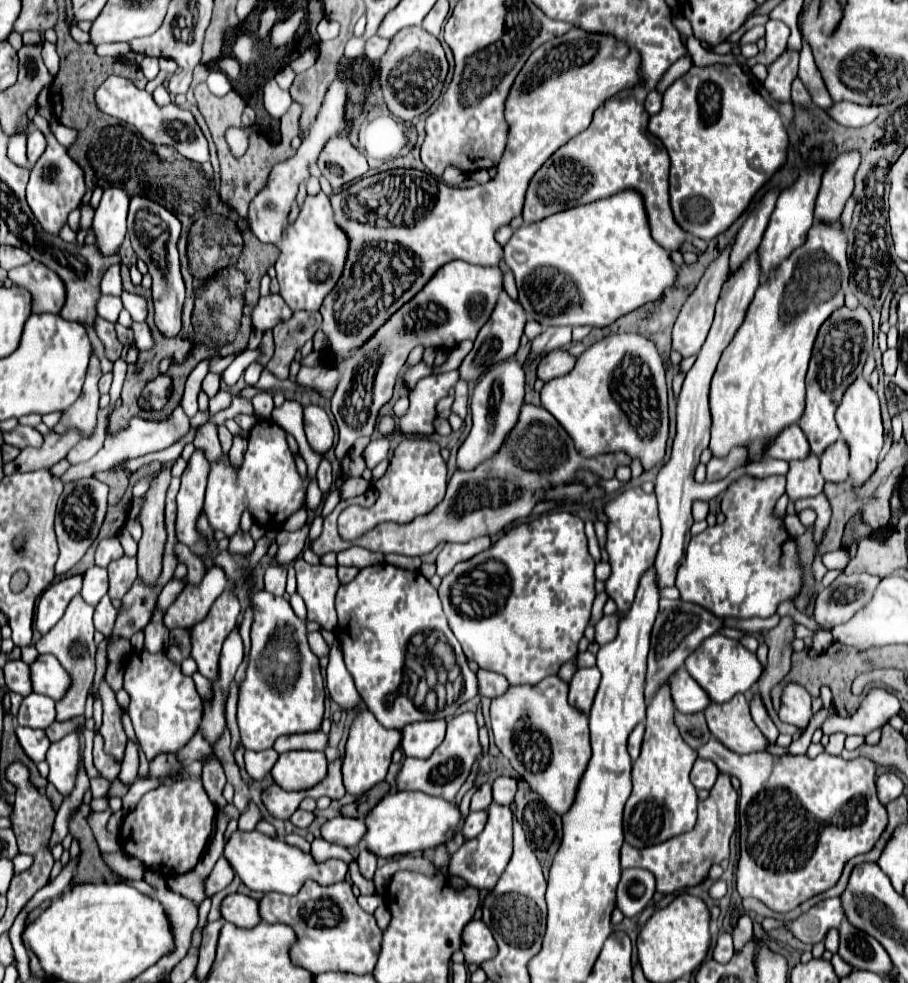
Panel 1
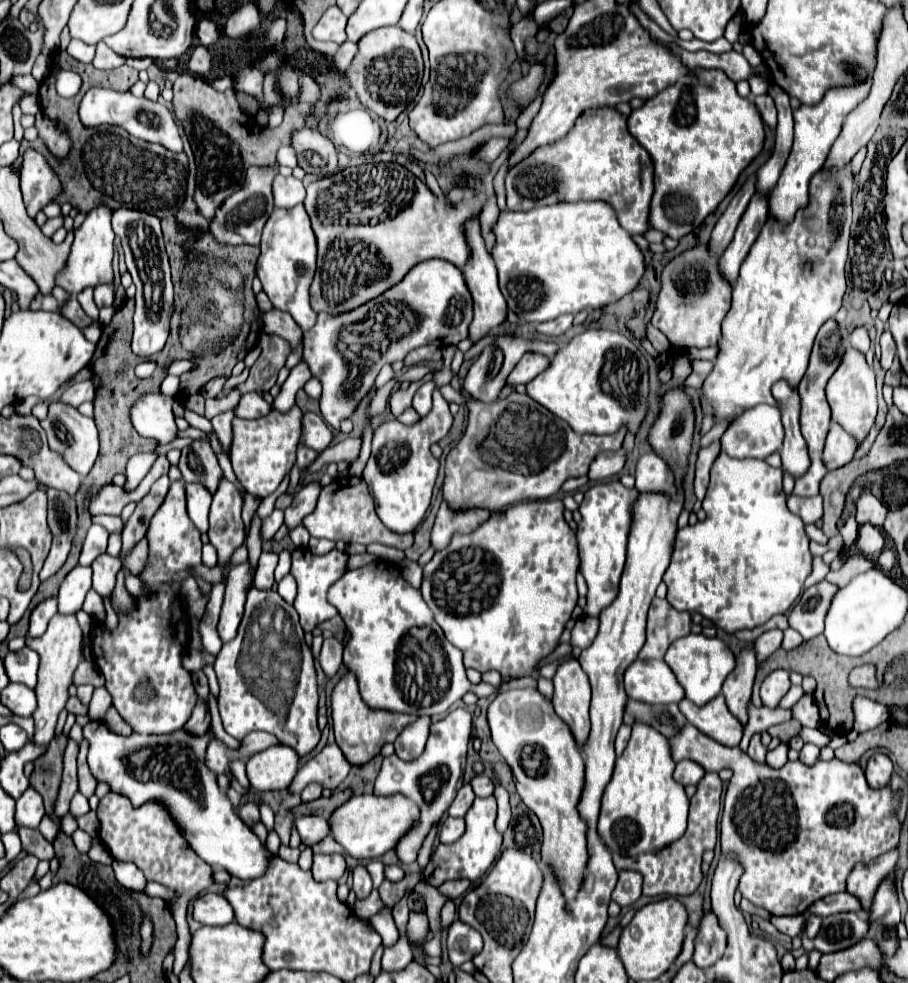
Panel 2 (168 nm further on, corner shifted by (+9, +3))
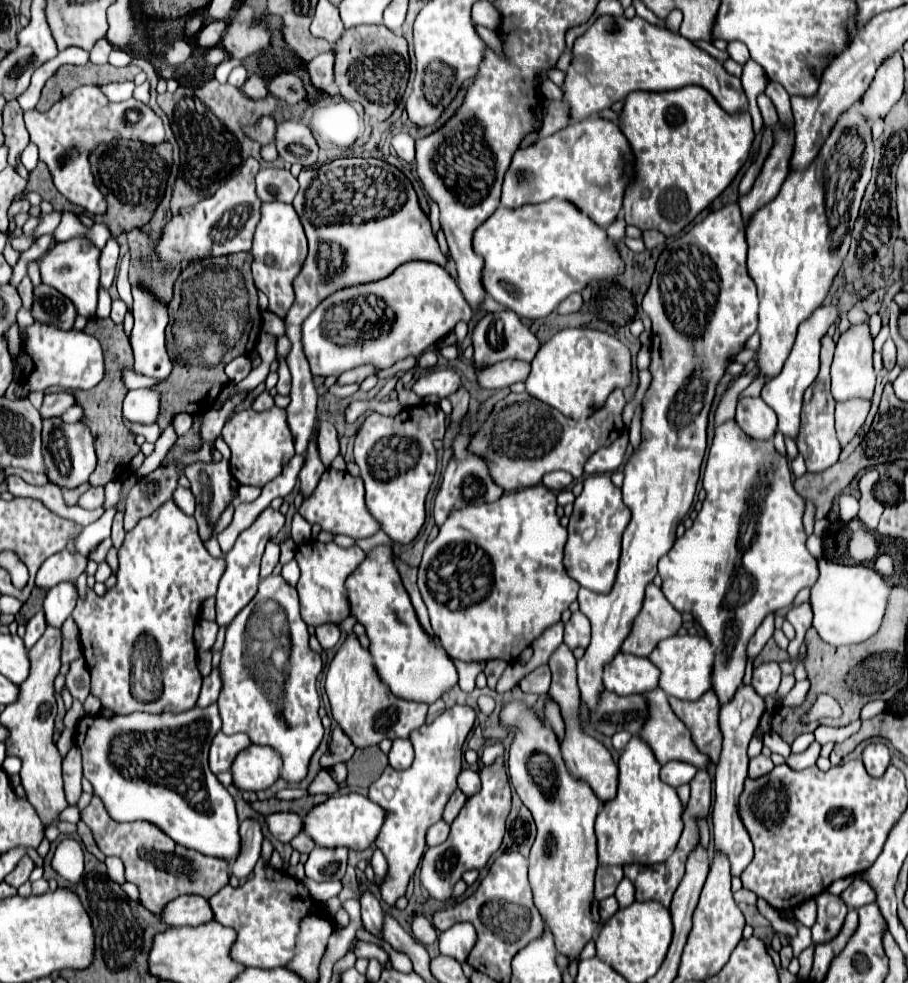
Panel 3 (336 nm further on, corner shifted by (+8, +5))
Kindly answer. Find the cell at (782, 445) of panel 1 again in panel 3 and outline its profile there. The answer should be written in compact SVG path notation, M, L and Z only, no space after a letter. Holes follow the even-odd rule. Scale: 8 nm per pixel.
M741 397L737 401L735 421L749 437L757 439L771 439L777 429L777 417L761 397Z

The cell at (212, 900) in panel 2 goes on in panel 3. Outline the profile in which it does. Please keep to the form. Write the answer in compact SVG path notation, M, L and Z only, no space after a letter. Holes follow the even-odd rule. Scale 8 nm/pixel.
M181 895L167 903L161 911L161 921L167 927L195 927L213 921L213 913L209 913L209 903L197 895Z

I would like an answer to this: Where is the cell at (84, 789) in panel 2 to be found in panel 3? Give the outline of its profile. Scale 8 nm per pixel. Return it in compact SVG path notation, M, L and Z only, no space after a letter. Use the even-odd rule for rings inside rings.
M71 747L69 753L63 757L63 789L69 805L75 805L81 795L81 777L81 751L77 747Z

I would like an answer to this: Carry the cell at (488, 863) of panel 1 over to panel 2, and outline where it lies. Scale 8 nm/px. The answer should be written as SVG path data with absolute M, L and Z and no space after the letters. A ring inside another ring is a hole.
M486 797L486 799L476 799L472 809L466 813L466 833L452 845L438 845L436 853L432 855L428 867L426 867L426 881L434 887L448 879L470 879L478 881L496 861L500 847L502 847L502 835L496 831L494 821L496 821L496 799Z

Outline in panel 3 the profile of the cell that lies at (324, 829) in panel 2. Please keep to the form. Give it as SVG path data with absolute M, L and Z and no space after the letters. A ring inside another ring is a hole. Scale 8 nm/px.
M273 813L265 817L265 823L269 833L281 843L289 843L301 831L301 817L295 813Z

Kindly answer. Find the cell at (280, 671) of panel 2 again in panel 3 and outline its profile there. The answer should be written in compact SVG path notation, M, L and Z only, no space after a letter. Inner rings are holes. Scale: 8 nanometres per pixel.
M269 575L261 579L255 599L229 623L221 657L223 689L217 703L223 731L229 735L245 733L251 743L273 747L283 761L281 779L287 783L299 783L307 777L309 761L323 739L315 687L323 663L321 655L309 647L307 627L301 619L297 589L281 575ZM263 625L267 627L263 629ZM271 627L277 627L277 635L273 635Z

